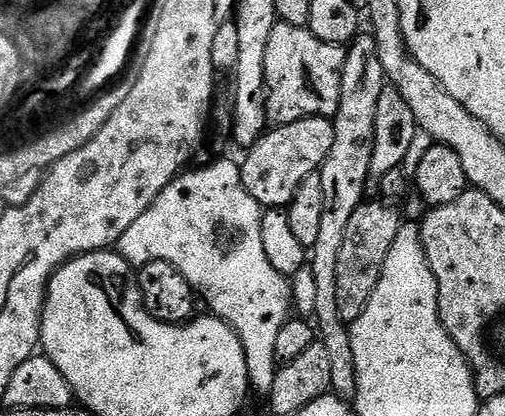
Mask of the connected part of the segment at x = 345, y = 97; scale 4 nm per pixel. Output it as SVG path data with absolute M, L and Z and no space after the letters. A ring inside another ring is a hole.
M362 31L348 46L343 63L343 79L339 95L339 111L332 117L335 127L335 143L331 143L331 155L321 164L320 175L323 183L323 224L319 236L311 250L311 269L313 265L313 313L317 316L315 329L323 347L331 359L331 390L342 399L353 399L357 395L357 376L355 375L355 354L351 351L351 335L349 325L339 315L339 295L337 294L336 269L339 267L339 251L343 248L343 235L347 235L347 223L351 215L366 200L365 188L371 184L371 157L375 150L376 112L379 106L379 95L387 86L387 78L383 71L383 63L379 63L379 51L375 47L372 32Z

